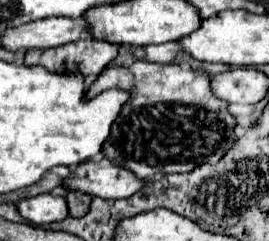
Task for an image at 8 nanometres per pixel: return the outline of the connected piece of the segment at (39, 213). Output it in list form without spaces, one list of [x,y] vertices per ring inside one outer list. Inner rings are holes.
[[[38,194],[16,202],[18,214],[32,224],[52,224],[68,216],[66,200],[54,194]]]

